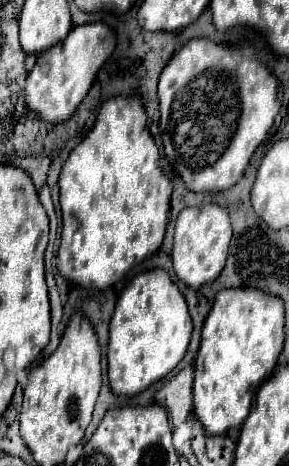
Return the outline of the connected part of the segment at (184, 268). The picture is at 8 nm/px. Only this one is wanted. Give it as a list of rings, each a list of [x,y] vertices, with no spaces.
[[[202,204],[184,208],[176,220],[174,248],[172,248],[172,262],[176,276],[192,290],[198,290],[202,284],[216,280],[226,264],[230,240],[232,240],[230,216],[222,206]]]

